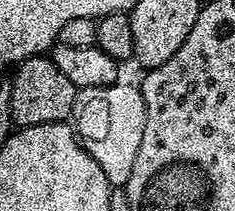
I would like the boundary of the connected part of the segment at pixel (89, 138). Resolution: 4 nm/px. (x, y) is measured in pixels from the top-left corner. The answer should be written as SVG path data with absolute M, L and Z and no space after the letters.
M117 82L102 88L79 89L74 108L74 129L82 147L94 157L110 183L125 186L133 171L134 159L145 128L145 101L137 85Z

